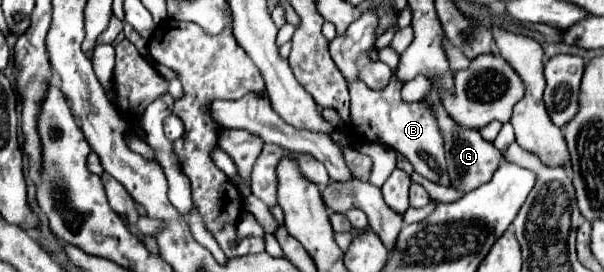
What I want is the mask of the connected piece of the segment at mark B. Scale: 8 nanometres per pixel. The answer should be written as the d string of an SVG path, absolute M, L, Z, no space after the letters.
M392 76L386 90L376 92L370 90L362 80L354 80L348 84L350 90L350 112L352 112L352 128L358 140L366 142L380 142L394 150L400 150L408 162L412 164L414 172L424 176L430 182L450 186L450 178L446 172L446 156L440 130L436 126L436 118L428 110L426 104L414 102L404 104L400 98L402 84Z

